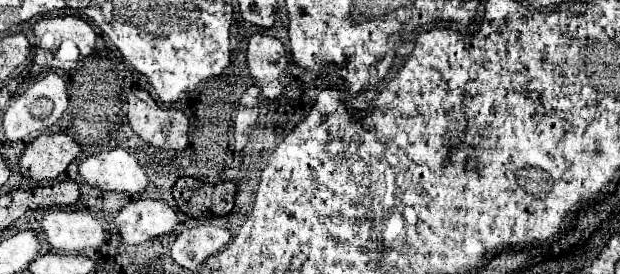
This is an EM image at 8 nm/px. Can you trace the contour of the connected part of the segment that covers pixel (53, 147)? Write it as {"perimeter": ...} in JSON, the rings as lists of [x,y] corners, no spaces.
{"perimeter":[[[68,133],[36,137],[20,157],[20,171],[30,179],[56,179],[82,153],[82,147]]]}

